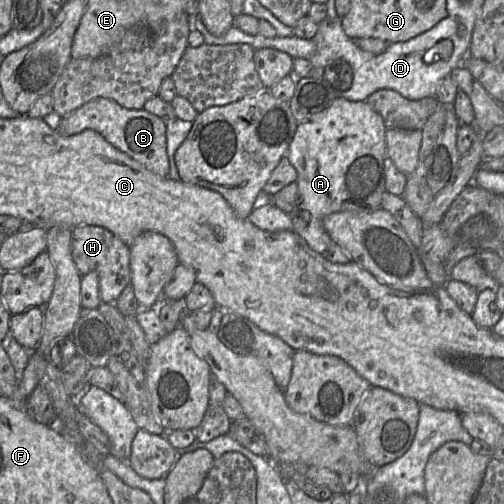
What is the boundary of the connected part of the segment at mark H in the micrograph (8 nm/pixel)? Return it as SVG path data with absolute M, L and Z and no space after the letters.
M82 225L72 229L71 253L81 276L97 272L101 302L115 304L124 288L131 283L129 246L103 227Z

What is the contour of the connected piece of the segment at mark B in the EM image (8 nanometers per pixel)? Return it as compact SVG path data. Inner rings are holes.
M96 98L62 117L56 131L62 136L72 136L84 130L98 132L112 146L139 162L152 173L160 177L168 176L166 122L157 115L144 109L124 108L112 99Z

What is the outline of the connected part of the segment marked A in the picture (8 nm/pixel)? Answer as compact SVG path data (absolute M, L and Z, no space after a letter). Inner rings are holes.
M336 97L322 112L311 119L300 122L285 156L297 171L298 198L289 215L296 232L315 252L330 262L346 264L351 262L349 255L328 235L323 219L334 212L372 211L381 208L385 188L384 160L386 159L385 132L380 114L366 101L354 102Z

